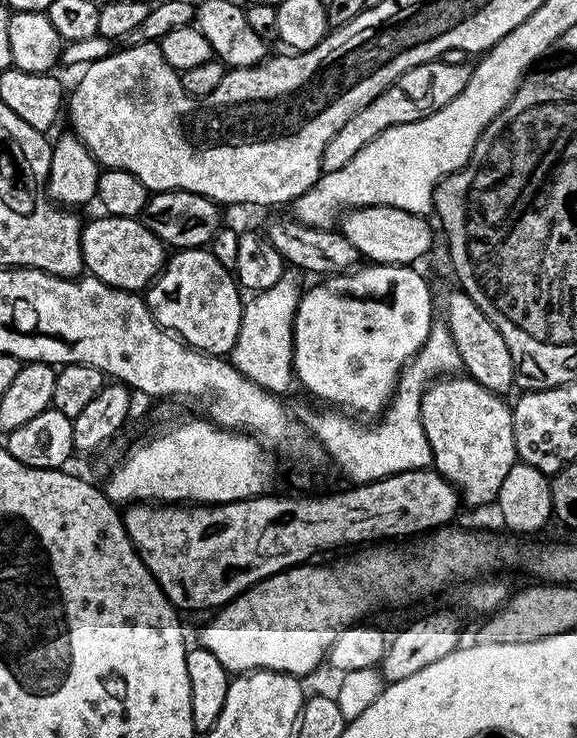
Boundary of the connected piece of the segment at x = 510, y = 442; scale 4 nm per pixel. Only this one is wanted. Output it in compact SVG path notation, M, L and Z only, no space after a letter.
M460 374L437 379L424 389L424 397L420 403L420 421L428 444L432 447L432 464L436 471L452 483L465 505L488 504L491 500L493 503L499 497L506 474L518 462L512 425L514 412L504 400L507 399L503 395L486 390L477 380Z

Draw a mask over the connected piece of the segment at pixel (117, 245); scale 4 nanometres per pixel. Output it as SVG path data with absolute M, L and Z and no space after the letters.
M100 214L97 220L83 225L80 233L84 267L96 279L124 292L143 293L159 276L166 263L166 245L135 216Z

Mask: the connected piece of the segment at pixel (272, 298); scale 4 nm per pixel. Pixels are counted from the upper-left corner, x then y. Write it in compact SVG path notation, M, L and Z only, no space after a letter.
M286 272L272 287L257 291L244 303L242 326L232 347L230 359L243 376L250 378L264 391L273 395L285 395L295 381L293 370L293 330L296 310L303 296L303 287L295 273Z

